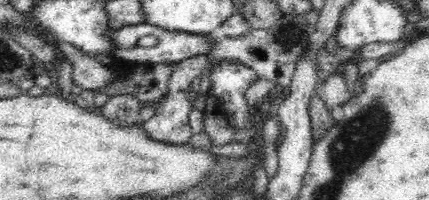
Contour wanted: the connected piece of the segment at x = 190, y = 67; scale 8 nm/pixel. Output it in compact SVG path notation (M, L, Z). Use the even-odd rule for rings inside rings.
M197 55L177 63L173 63L173 70L168 79L167 92L162 96L156 105L153 117L142 123L148 138L164 144L183 144L189 141L194 133L190 127L189 112L191 112L191 100L187 98L191 92L193 80L199 78L201 73L212 66L212 62L206 55Z

